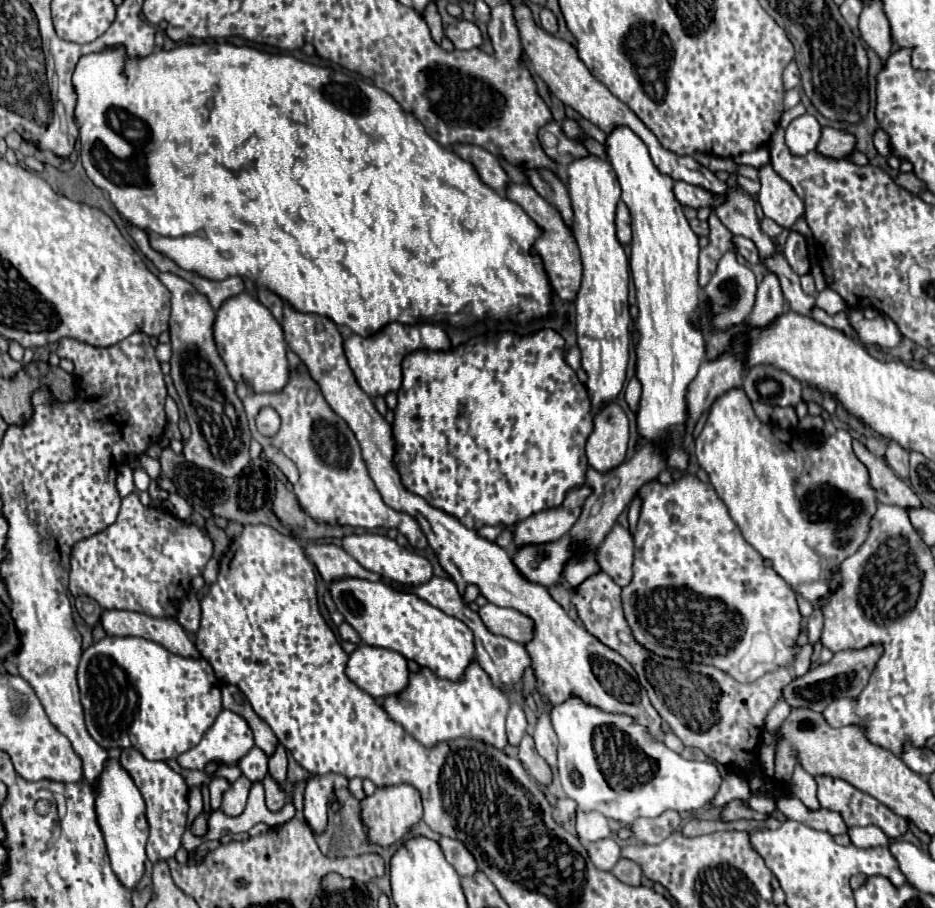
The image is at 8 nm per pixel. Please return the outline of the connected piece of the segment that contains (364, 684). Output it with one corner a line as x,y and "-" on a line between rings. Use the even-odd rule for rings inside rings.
367,644
349,654
345,674
373,698
399,694
409,680
407,660
399,652

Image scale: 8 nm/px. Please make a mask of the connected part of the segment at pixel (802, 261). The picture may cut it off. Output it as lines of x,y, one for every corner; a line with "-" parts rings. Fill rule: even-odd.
791,230
787,236
787,242
783,246
783,256
787,258
789,266
799,274
807,274
809,272
809,260
807,260
807,244
805,244
805,236

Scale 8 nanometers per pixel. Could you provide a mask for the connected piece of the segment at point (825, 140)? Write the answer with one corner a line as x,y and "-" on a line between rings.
825,126
821,130
821,140
819,140
815,152
819,152
825,158
845,160
853,154
855,142
857,142
855,136
849,134
847,130
837,130
837,128

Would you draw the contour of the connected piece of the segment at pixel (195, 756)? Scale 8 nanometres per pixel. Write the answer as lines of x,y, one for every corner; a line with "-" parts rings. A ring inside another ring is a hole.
223,710
223,712
217,716
215,724
205,732
203,740
201,740
197,746
193,746
189,752
181,754
177,758
177,762
182,768
191,770
203,770
205,764
211,762
211,760
217,760
217,762
221,762
221,764
235,764
243,754
247,754
247,752
253,748
253,744
255,744
255,742
253,742
253,732
251,732
249,724
247,724
241,716
237,716
235,712

